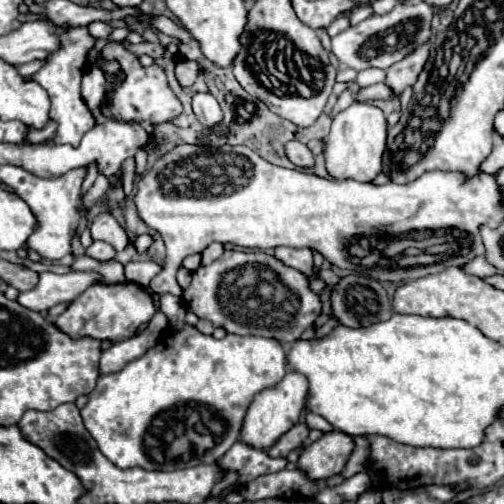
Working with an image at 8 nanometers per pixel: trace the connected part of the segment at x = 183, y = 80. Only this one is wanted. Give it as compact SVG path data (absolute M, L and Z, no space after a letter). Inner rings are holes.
M180 61L176 63L176 79L182 87L190 87L200 75L200 65L196 61Z

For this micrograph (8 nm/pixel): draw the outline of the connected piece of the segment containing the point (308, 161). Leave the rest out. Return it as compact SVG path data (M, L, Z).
M290 141L286 145L286 153L288 153L288 159L296 165L296 167L302 167L302 169L310 169L314 167L314 155L312 151L300 143L300 141Z

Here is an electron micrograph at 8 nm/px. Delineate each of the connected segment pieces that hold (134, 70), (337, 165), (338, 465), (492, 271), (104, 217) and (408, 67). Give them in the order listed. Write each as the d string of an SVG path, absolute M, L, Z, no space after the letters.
M106 43L104 49L100 51L102 61L118 61L120 63L120 71L110 75L104 71L106 81L112 85L112 91L108 91L104 95L104 101L100 105L102 115L112 119L112 121L122 121L122 123L136 123L140 125L148 135L148 143L144 145L144 149L150 149L156 145L156 127L160 123L168 123L174 117L178 117L182 113L182 103L180 99L174 95L174 91L168 85L166 73L160 65L150 65L144 67L138 59L136 53L132 53L130 49L126 49L122 43Z
M352 103L348 109L340 111L334 121L330 135L326 137L326 169L330 177L354 179L354 181L374 181L382 171L382 155L386 149L386 117L376 105Z
M328 431L318 441L304 447L298 469L306 469L314 479L328 479L344 471L354 451L354 437L342 431Z
M476 257L470 265L464 265L462 267L466 273L472 273L472 275L478 275L478 277L490 277L490 275L496 275L498 269L494 265L490 265L484 257Z
M110 213L96 215L92 225L90 225L90 233L92 233L92 239L106 241L116 251L122 251L128 245L128 237L126 237L124 229L118 225L118 221Z
M422 45L422 49L418 49L418 53L412 53L410 57L402 59L400 63L394 63L386 71L384 85L390 87L394 95L400 95L406 87L412 87L416 83L426 59L428 59L428 45Z

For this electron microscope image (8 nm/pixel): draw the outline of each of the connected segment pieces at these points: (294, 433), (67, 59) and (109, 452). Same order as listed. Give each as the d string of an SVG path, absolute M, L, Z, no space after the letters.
M304 423L294 425L290 431L286 431L270 449L268 455L270 457L286 457L292 449L300 447L304 441L308 439L308 427Z
M84 27L68 29L62 35L60 49L54 51L50 57L46 57L46 65L38 73L34 73L34 77L32 77L32 79L36 79L48 91L50 103L52 103L52 107L50 107L50 119L58 121L58 133L52 139L52 143L78 145L78 141L82 139L82 135L94 127L92 113L88 111L86 103L80 97L80 79L82 79L82 75L88 69L88 65L86 65L86 53L90 51L92 45L94 45L94 37L90 37Z
M186 325L178 333L168 333L162 341L156 343L156 347L152 347L150 351L146 351L140 359L130 361L122 371L110 373L110 375L102 375L98 379L94 391L88 395L88 403L80 411L80 415L82 415L82 421L84 421L86 429L90 431L90 435L94 437L94 441L98 443L98 449L102 451L102 455L110 463L114 463L116 467L120 467L120 469L142 467L142 469L158 469L158 471L186 469L186 467L194 467L194 465L200 465L200 463L220 461L220 457L240 439L244 417L246 417L246 411L248 411L250 403L254 401L254 397L260 391L278 385L284 375L286 375L286 353L284 353L284 347L282 347L282 343L278 339L272 339L272 337L254 337L254 335L226 335L224 339L214 339L212 335L202 335L192 325Z

